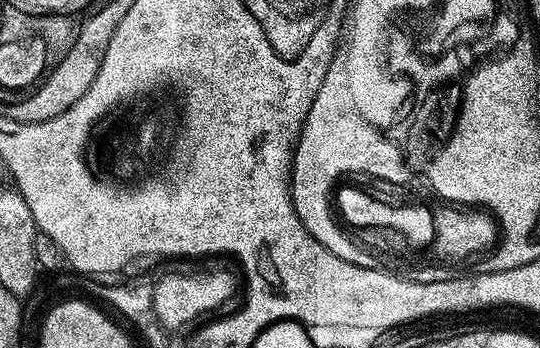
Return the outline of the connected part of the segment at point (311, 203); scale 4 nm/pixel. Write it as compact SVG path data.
M327 70L323 86L319 88L319 94L315 94L315 102L305 119L305 129L297 141L297 150L293 153L293 205L303 226L307 226L309 233L323 246L327 246L331 254L343 258L343 262L351 262L360 268L370 268L375 261L364 256L364 253L355 251L345 237L337 232L337 228L329 224L325 213L325 188L329 188L329 180L333 180L333 176L337 176L342 168L368 170L382 176L398 178L397 161L391 155L392 149L378 137L374 126L361 128L357 120L349 120L349 116L337 116L337 108L333 108L333 92L337 92L337 88L333 88L333 72Z

